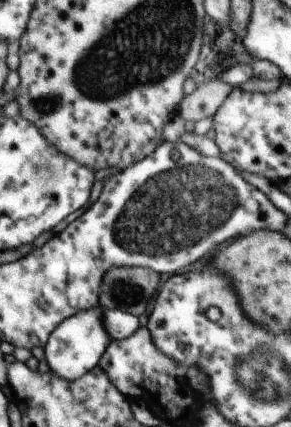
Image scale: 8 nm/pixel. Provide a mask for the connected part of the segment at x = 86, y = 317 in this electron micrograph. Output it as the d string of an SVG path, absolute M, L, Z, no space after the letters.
M100 306L96 309L86 309L68 317L50 333L43 347L45 360L51 371L54 371L58 377L66 381L74 381L84 377L99 365L100 358L104 355L110 340L110 335L104 326L104 310Z

